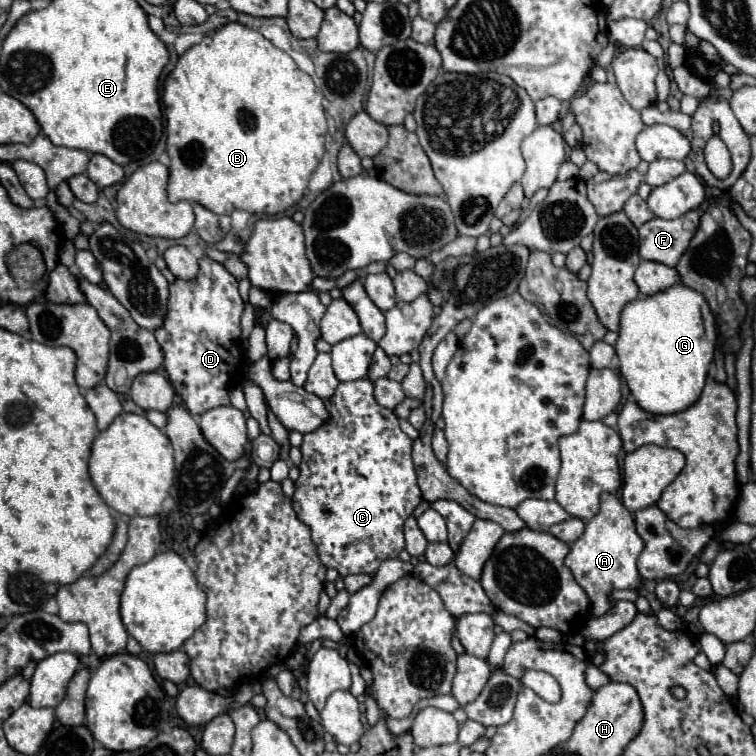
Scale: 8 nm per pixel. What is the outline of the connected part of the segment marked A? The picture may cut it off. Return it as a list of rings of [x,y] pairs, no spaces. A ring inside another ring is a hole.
[[[601,494],[601,510],[587,522],[585,532],[571,544],[565,558],[577,584],[585,590],[591,602],[591,614],[603,616],[611,610],[611,592],[621,588],[641,588],[643,580],[637,572],[637,558],[643,550],[643,540],[635,532],[633,514],[623,506],[615,494]]]

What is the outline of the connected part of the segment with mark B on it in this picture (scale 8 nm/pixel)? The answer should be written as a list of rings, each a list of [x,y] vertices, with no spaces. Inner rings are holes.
[[[231,22],[223,28],[207,34],[199,44],[191,46],[177,62],[175,70],[167,76],[163,84],[163,108],[167,116],[167,154],[171,158],[171,176],[169,176],[169,198],[171,202],[197,202],[215,214],[231,214],[233,210],[245,210],[251,214],[281,214],[295,202],[299,202],[307,190],[309,176],[319,164],[319,158],[325,154],[325,134],[327,134],[327,118],[323,110],[323,94],[315,86],[313,78],[297,68],[295,60],[273,46],[259,30]]]

